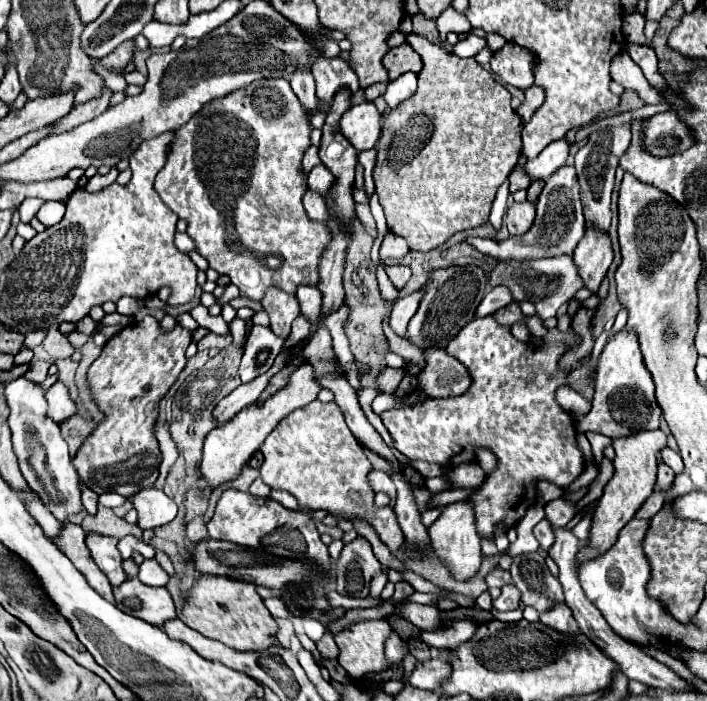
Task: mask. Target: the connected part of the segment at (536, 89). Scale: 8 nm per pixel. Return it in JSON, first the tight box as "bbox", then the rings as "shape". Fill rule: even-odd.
{"bbox":[516,86,544,122],"shape":[[[530,86],[526,90],[526,98],[520,104],[520,108],[516,110],[516,114],[520,116],[522,122],[528,122],[532,118],[532,114],[542,106],[542,102],[544,102],[544,90],[540,86]]]}

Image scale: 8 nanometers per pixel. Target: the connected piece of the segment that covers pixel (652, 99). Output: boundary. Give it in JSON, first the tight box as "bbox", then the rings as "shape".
{"bbox":[610,52,666,104],"shape":[[[620,52],[620,54],[612,60],[610,74],[612,74],[612,80],[614,80],[614,82],[626,86],[628,90],[634,90],[644,104],[662,104],[662,102],[666,102],[662,90],[654,88],[654,86],[646,80],[646,76],[642,74],[640,66],[628,56],[628,52]]]}

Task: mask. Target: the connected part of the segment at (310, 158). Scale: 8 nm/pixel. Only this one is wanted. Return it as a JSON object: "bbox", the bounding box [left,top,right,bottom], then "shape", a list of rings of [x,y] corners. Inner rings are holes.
{"bbox":[302,146,320,174],"shape":[[[310,146],[304,152],[304,160],[302,160],[302,172],[308,174],[316,164],[320,164],[320,156],[318,156],[318,146]]]}

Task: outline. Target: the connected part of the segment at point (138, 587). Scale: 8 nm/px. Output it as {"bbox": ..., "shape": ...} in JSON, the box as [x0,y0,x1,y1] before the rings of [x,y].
{"bbox":[112,578,176,626],"shape":[[[130,578],[120,586],[112,586],[112,592],[116,602],[126,602],[128,598],[136,598],[140,606],[132,608],[130,614],[152,626],[162,626],[164,622],[176,618],[176,608],[164,586],[152,588],[152,586],[140,584],[138,578]]]}

